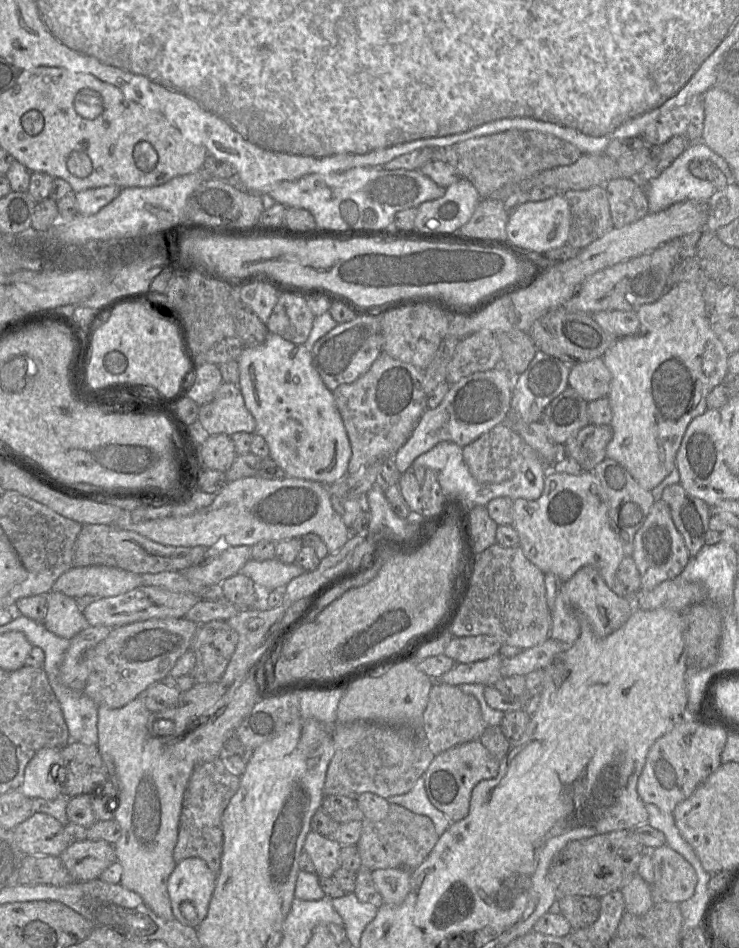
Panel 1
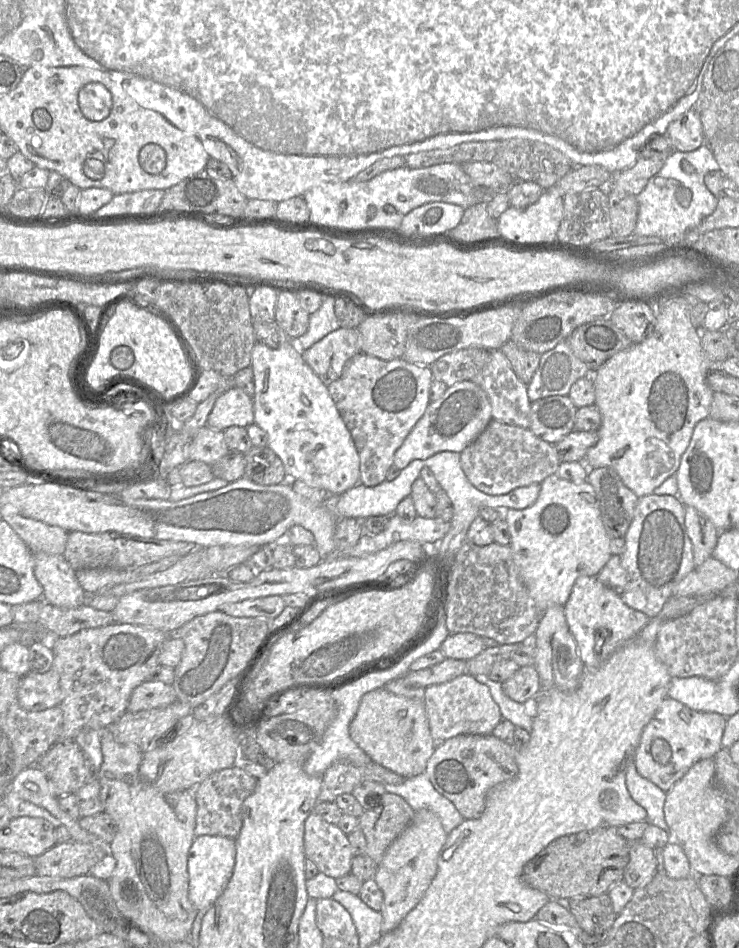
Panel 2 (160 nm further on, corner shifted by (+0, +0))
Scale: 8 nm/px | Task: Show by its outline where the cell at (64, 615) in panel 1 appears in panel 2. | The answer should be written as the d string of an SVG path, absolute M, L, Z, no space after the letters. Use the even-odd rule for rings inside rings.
M35 554L34 575L43 587L41 599L45 602L61 608L74 608L87 603L87 593L64 555Z

